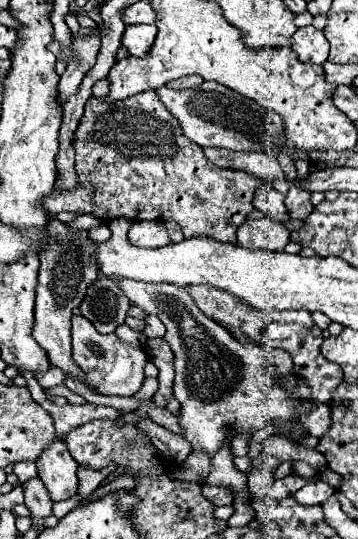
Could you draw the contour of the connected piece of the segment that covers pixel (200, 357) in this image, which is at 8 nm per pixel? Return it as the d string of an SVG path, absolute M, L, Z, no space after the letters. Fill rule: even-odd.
M114 279L114 281L134 305L142 307L146 313L158 315L162 323L166 325L164 339L174 353L174 369L176 369L172 391L180 403L180 411L176 417L182 427L182 437L188 439L194 453L202 451L214 457L216 451L228 441L228 437L234 439L238 435L252 435L264 429L266 425L270 425L274 419L278 419L276 431L280 435L286 433L290 443L302 445L300 437L306 437L310 433L300 423L300 415L312 413L318 407L318 403L312 403L312 397L310 397L312 391L308 391L308 385L304 383L304 379L294 375L292 357L288 355L288 351L286 353L280 349L268 351L266 347L260 347L258 343L254 345L240 343L236 337L230 335L228 329L208 319L192 303L190 295L186 293L186 287L178 287L170 283L142 283L142 281L130 281L130 279ZM268 369L274 369L274 375L268 375Z

